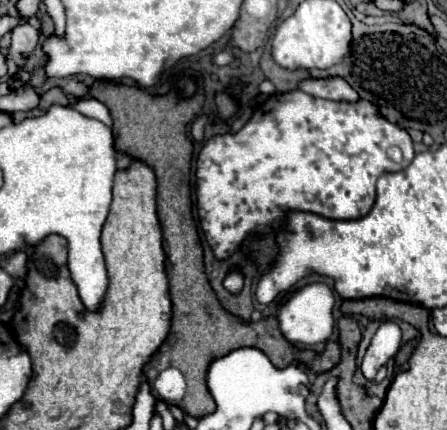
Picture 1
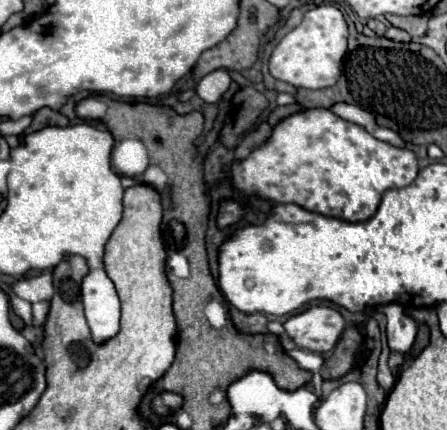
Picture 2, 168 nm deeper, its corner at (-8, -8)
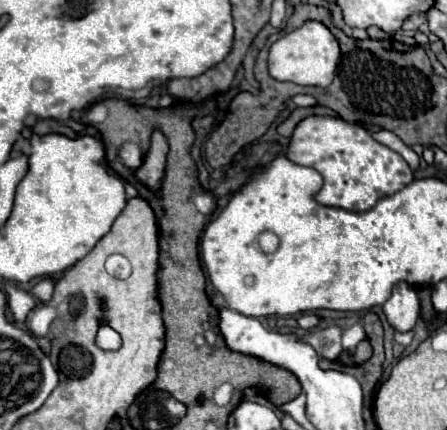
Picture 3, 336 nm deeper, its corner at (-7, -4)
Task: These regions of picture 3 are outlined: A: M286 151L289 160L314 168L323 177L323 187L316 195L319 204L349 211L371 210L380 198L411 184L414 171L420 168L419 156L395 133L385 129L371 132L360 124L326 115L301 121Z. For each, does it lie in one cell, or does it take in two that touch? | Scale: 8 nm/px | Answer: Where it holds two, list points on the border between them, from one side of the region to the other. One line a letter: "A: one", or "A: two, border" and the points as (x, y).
A: two, border (372, 132), (371, 134), (375, 139), (390, 147), (414, 170)

